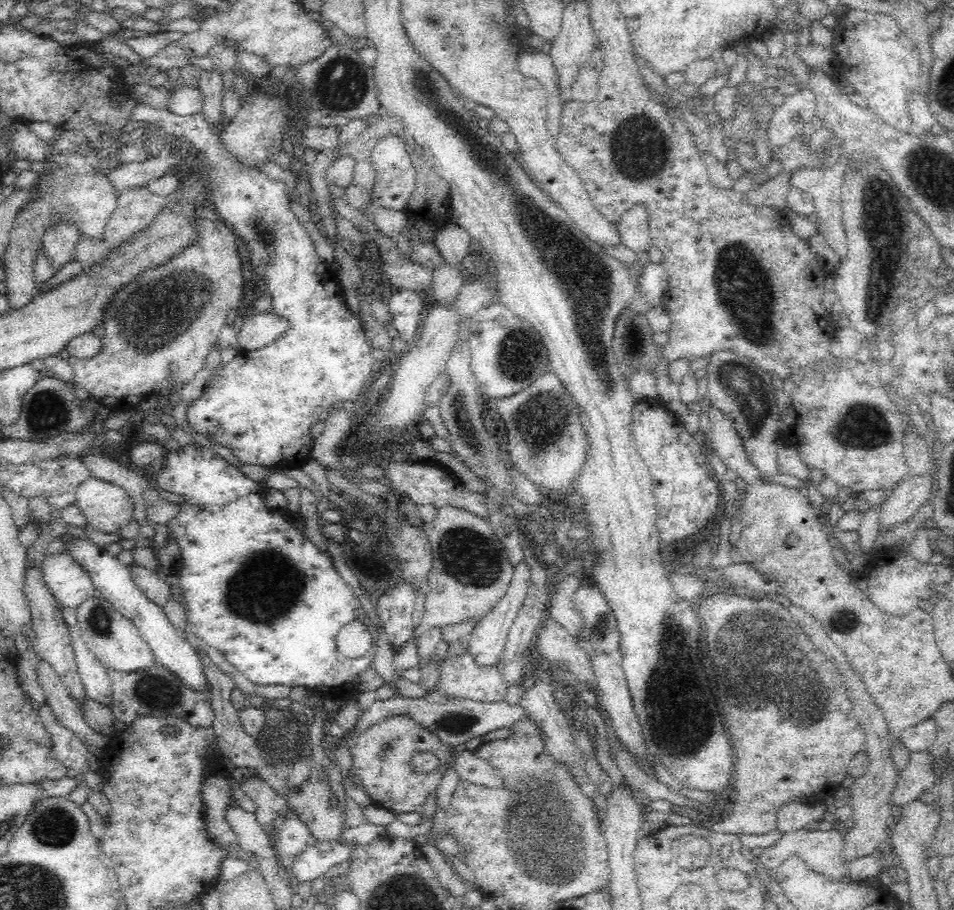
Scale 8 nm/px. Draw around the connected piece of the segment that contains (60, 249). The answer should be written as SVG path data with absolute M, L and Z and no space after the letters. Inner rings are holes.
M68 221L54 223L45 230L41 238L43 249L54 270L58 270L70 261L80 235L78 225Z

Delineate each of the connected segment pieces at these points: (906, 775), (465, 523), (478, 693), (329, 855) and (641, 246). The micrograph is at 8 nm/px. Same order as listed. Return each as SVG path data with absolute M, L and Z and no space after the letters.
M916 751L909 754L909 761L904 770L901 770L896 788L892 791L890 805L904 807L910 800L918 798L935 782L935 762L927 751Z
M444 506L437 509L436 518L432 522L425 523L423 529L432 549L433 563L424 587L426 598L422 623L412 630L416 639L426 634L430 628L442 628L471 619L482 621L496 606L496 602L506 594L506 588L513 575L513 566L505 554L504 545L494 534L487 520L461 508Z
M470 653L458 655L439 666L438 696L467 698L476 702L498 702L506 698L507 687L497 666L480 666Z
M342 838L338 841L318 841L316 846L308 846L295 860L292 861L293 876L301 883L312 883L315 879L323 876L334 864L351 860L351 848Z
M636 202L632 208L626 210L617 227L621 236L621 244L628 246L634 252L648 251L652 246L647 210L643 202Z

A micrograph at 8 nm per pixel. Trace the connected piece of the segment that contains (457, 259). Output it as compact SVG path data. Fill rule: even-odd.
M447 222L442 228L436 229L433 240L446 262L444 264L450 264L453 268L462 264L471 241L468 232L454 222Z

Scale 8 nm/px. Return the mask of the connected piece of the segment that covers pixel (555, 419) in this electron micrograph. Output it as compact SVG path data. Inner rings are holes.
M551 371L546 372L526 386L525 390L512 397L496 399L492 402L496 402L496 410L507 426L507 450L514 469L532 481L537 488L554 497L562 498L567 494L575 493L574 484L577 482L578 474L581 474L588 454L588 439L582 428L578 406L556 374Z

